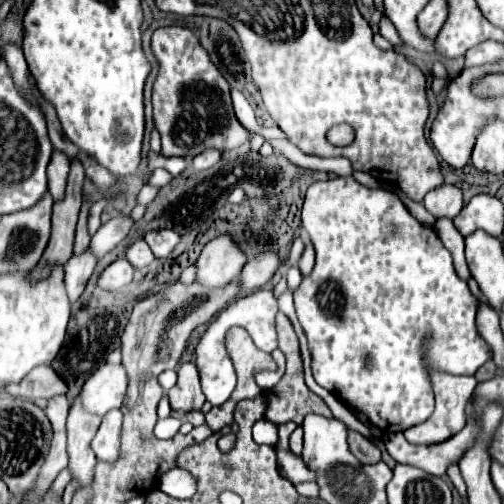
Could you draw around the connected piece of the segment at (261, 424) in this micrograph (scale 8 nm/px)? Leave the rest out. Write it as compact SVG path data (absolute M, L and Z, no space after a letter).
M261 418L259 422L255 422L253 426L253 440L257 444L277 444L277 426L273 422L267 422L265 418Z

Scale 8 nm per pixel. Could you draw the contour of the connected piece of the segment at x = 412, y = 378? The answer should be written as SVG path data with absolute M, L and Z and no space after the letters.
M351 176L315 182L309 186L309 190L305 194L303 228L307 230L307 234L313 242L313 248L315 248L315 268L307 278L303 278L301 286L295 290L295 308L297 308L299 322L307 334L307 340L309 340L309 350L313 356L313 378L317 380L319 386L327 388L335 398L345 402L349 408L363 412L377 428L381 428L383 432L403 432L415 424L425 422L433 414L435 398L433 398L429 368L435 368L435 370L447 372L447 374L471 376L477 372L479 366L483 366L487 360L491 360L491 356L493 356L491 346L481 338L481 334L477 332L477 324L475 324L479 302L471 294L467 282L455 274L451 252L443 246L435 228L417 222L395 194L381 190L381 188L379 190L367 188Z

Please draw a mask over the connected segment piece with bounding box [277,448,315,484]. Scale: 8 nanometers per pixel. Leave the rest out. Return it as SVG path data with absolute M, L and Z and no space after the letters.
M277 448L277 458L279 458L281 474L283 474L287 480L291 480L293 484L303 482L303 480L309 480L309 482L315 480L315 472L307 470L307 466L305 466L305 462L301 460L301 456L295 456L293 452L285 452L285 450L279 450L279 448Z

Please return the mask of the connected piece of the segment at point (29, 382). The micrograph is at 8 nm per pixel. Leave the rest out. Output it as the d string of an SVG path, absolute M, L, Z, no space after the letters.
M37 366L21 382L9 384L5 392L23 400L37 400L37 398L49 400L53 396L65 394L67 382L51 366Z

